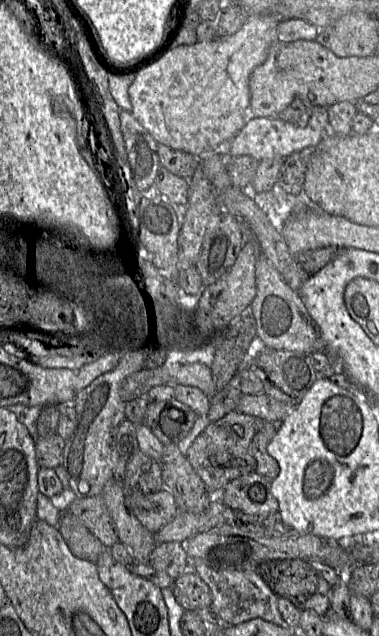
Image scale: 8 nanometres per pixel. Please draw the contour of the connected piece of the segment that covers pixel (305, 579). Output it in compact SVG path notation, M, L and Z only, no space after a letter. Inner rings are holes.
M278 559L259 563L254 571L278 597L289 600L300 612L313 611L325 617L330 612L332 586L322 573L312 566L314 560Z

